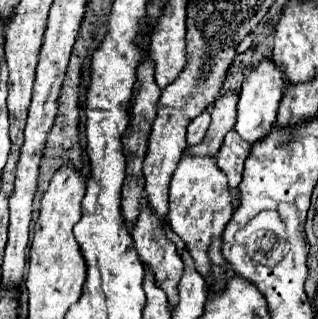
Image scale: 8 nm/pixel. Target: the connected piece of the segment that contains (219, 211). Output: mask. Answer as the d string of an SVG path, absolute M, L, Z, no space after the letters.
M182 156L178 168L170 180L170 214L168 222L172 230L184 240L190 256L194 258L196 270L206 278L208 284L214 280L210 278L210 266L226 266L226 260L220 252L222 244L222 230L232 216L232 196L228 188L228 178L218 168L216 156Z

